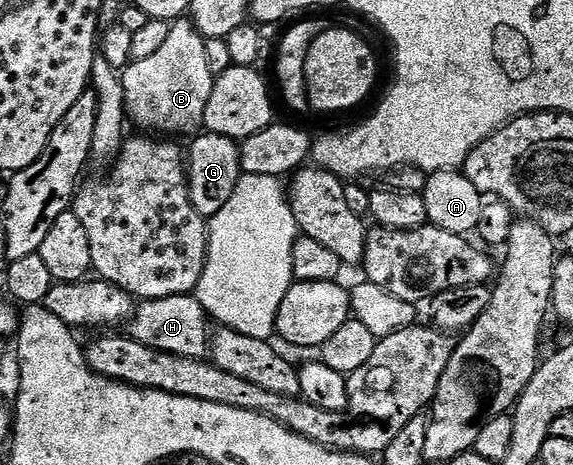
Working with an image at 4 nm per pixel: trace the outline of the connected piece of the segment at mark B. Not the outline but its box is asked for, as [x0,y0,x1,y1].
[122,18,215,136]

